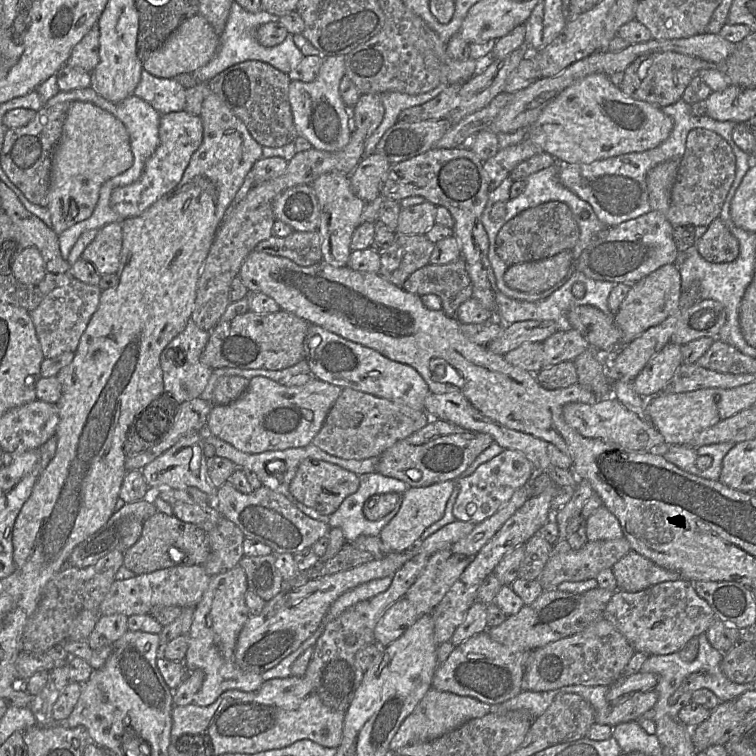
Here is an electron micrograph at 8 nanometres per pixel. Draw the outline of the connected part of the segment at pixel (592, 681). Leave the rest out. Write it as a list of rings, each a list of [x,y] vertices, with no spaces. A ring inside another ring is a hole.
[[[600,619],[583,631],[532,650],[525,667],[523,690],[544,692],[564,686],[610,686],[623,677],[635,650],[607,620]]]

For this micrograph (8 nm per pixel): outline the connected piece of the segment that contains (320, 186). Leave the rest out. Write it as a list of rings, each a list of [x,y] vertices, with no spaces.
[[[339,172],[322,174],[311,184],[318,200],[320,223],[318,232],[321,236],[321,252],[324,262],[343,267],[348,263],[351,253],[350,243],[366,202],[352,190],[350,176]]]

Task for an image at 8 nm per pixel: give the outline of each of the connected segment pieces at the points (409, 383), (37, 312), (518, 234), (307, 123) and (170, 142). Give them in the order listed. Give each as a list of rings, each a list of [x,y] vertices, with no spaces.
[[[314,324],[309,325],[303,347],[304,360],[308,363],[313,377],[340,388],[352,388],[425,411],[424,402],[430,390],[413,367],[393,361],[376,350],[347,340]]]
[[[70,277],[68,283],[51,291],[39,306],[30,312],[44,359],[64,352],[76,352],[81,336],[99,305],[101,292],[98,285],[90,285]]]
[[[549,201],[528,208],[508,220],[495,239],[495,250],[499,258],[511,266],[519,263],[543,260],[564,250],[571,250],[579,238],[579,226],[567,204]]]
[[[345,55],[326,56],[317,77],[311,82],[291,80],[289,102],[299,136],[306,138],[313,148],[328,152],[343,149],[352,134],[351,111],[340,95],[339,85],[345,75]]]
[[[185,110],[161,115],[159,139],[159,145],[148,158],[141,177],[132,184],[117,187],[112,191],[110,206],[121,219],[140,215],[179,184],[192,155],[203,140],[200,115],[193,115]]]

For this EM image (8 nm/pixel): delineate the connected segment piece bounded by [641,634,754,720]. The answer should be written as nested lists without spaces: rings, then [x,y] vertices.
[[[706,634],[698,636],[698,645],[697,657],[692,662],[684,661],[679,653],[675,652],[668,655],[651,655],[642,664],[642,672],[653,673],[658,678],[654,688],[658,700],[649,715],[653,720],[664,715],[677,718],[679,710],[690,703],[693,693],[700,689],[710,690],[720,702],[736,700],[746,691],[754,690],[751,684],[736,684],[725,677],[720,668],[723,653],[710,645]]]

